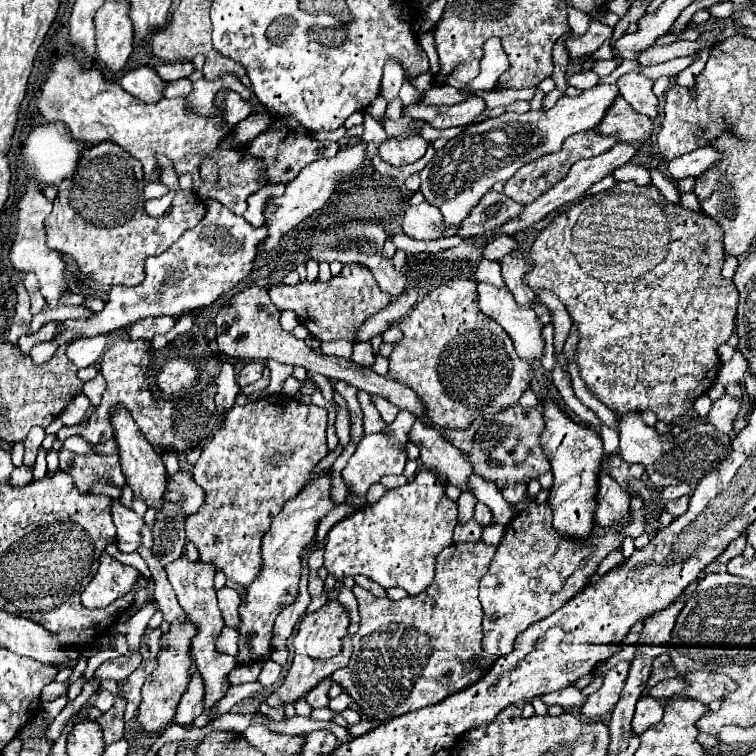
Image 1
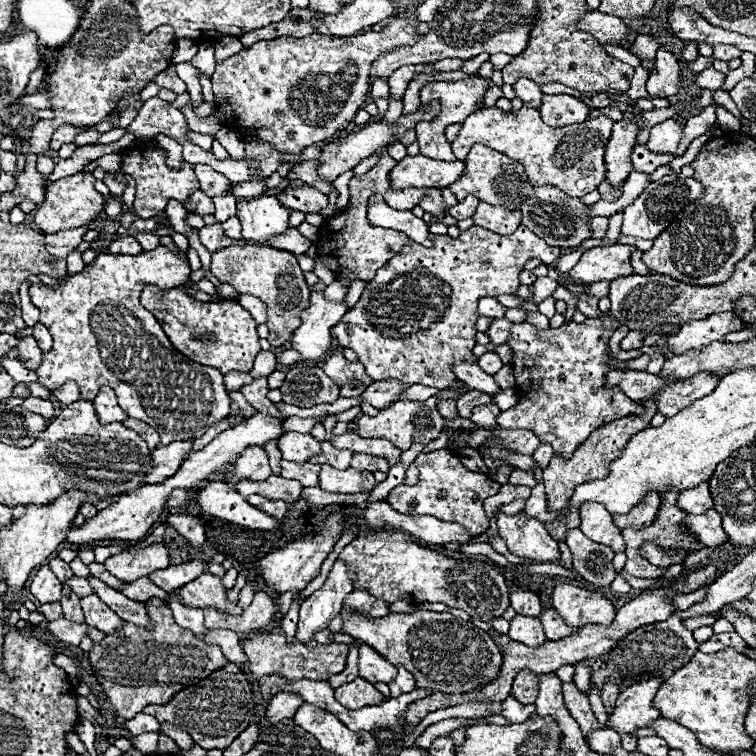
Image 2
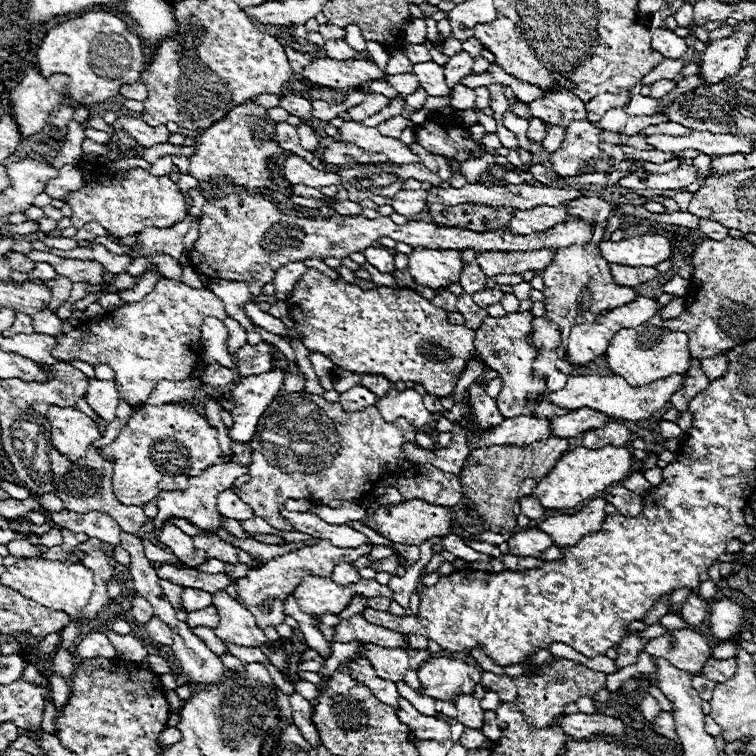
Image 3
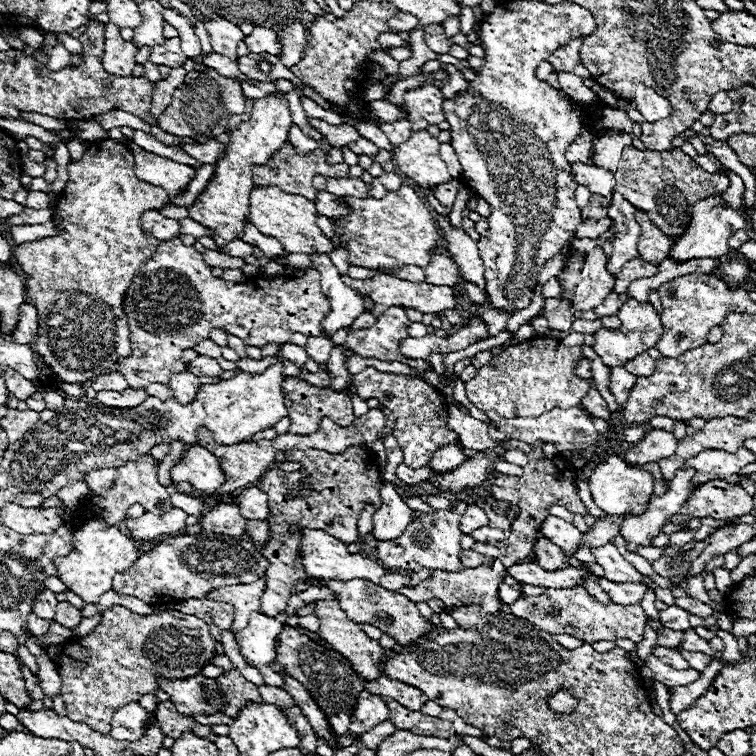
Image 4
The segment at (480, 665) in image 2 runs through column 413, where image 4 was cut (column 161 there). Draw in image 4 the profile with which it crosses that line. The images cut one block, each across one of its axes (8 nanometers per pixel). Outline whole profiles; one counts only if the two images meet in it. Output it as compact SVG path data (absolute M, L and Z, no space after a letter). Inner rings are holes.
M112 606L104 612L104 622L84 638L64 644L58 658L62 676L60 696L66 716L84 722L96 732L108 734L112 714L128 702L138 702L142 694L156 692L156 676L188 678L202 672L214 654L214 640L208 624L192 614L166 610L142 616L124 606Z

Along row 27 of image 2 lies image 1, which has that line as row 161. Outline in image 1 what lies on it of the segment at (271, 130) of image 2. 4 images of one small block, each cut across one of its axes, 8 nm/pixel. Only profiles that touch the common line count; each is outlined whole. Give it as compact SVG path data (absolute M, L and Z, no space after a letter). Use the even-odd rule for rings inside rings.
M412 136L408 140L396 142L396 140L386 140L380 144L380 158L392 166L402 166L402 164L412 164L420 160L426 154L428 142L422 136Z

